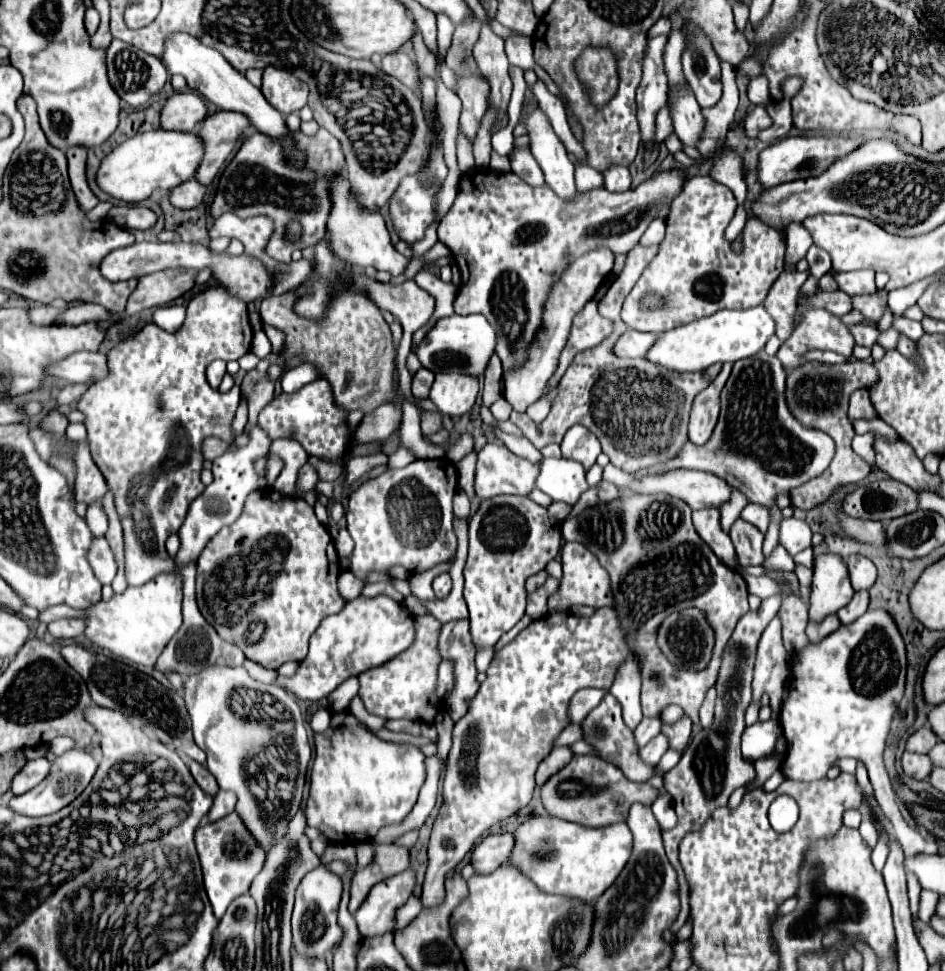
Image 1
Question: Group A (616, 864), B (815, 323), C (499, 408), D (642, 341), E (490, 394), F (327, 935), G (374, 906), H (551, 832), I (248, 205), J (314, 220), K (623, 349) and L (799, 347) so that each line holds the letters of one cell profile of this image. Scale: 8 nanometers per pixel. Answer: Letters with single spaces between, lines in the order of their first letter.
A H
B L
C
D K
E
F
G
I J

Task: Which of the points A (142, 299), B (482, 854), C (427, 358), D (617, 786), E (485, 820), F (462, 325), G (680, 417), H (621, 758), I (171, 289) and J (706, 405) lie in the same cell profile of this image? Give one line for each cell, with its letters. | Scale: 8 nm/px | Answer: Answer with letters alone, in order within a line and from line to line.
A I
B
C F
D
E
G
H
J

